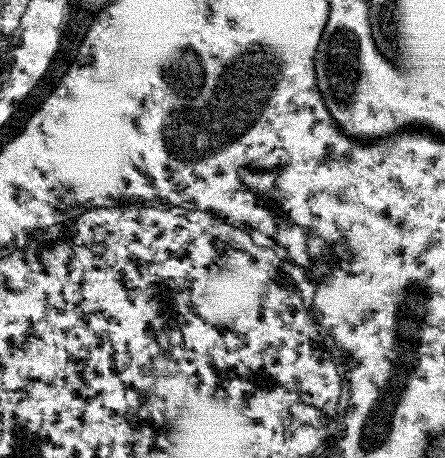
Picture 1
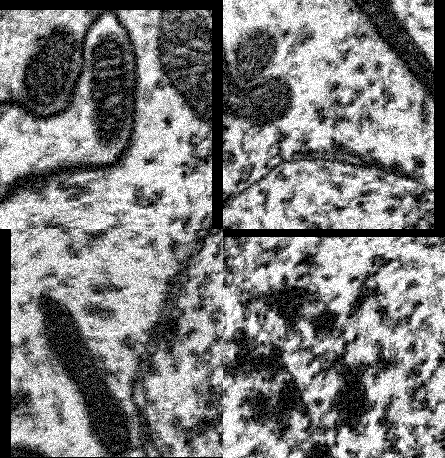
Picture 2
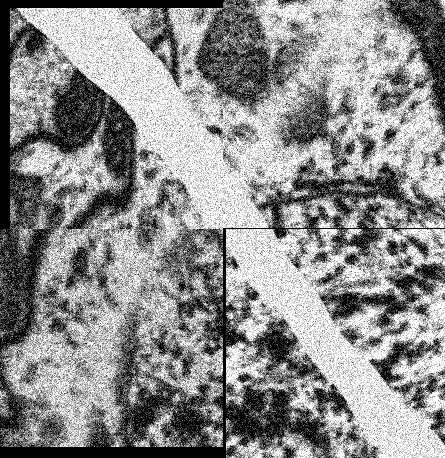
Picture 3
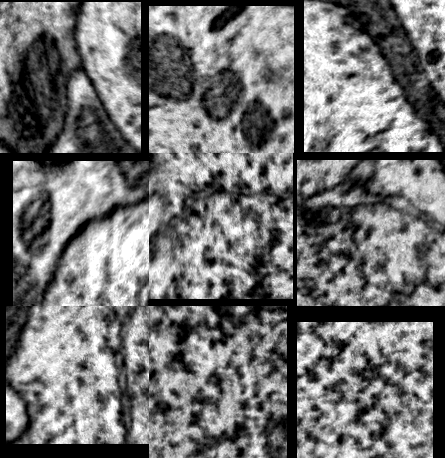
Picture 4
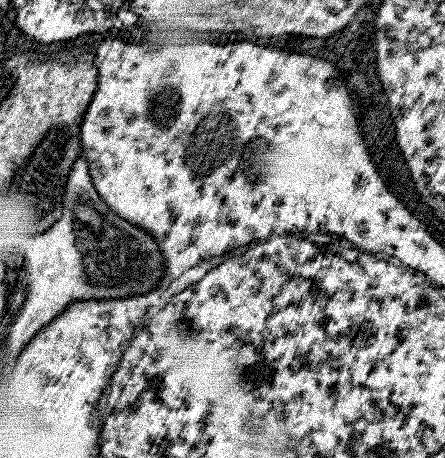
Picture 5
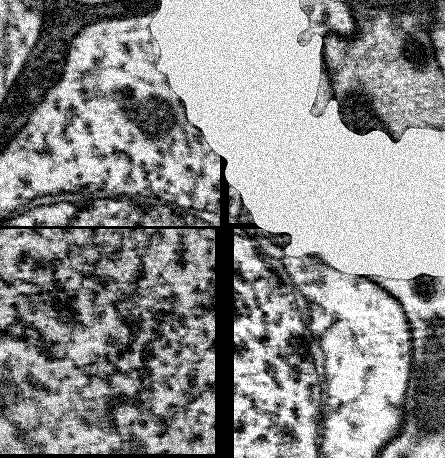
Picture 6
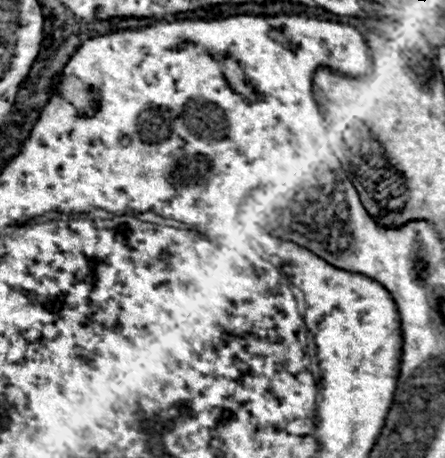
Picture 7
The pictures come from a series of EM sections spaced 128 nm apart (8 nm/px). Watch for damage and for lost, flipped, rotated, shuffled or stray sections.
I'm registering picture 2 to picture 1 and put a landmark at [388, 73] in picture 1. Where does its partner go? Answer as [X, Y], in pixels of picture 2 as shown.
[62, 88]

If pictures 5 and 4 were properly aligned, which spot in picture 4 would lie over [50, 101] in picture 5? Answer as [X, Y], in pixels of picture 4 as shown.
[33, 27]

